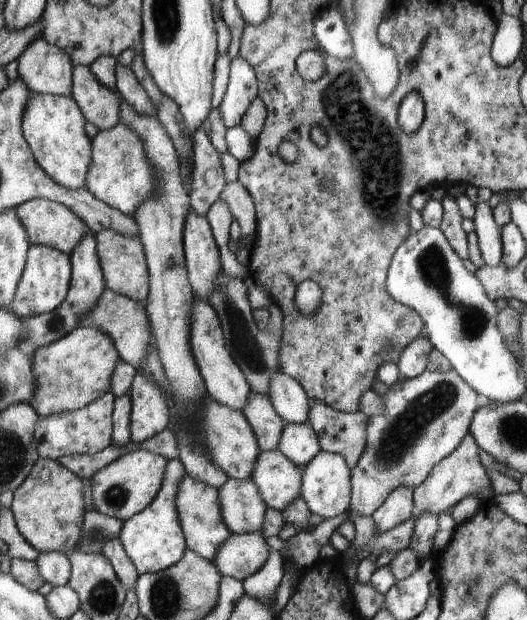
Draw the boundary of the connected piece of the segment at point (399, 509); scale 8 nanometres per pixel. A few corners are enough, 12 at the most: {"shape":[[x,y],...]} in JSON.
{"shape":[[400,486],[372,518],[380,532],[410,520],[412,486]]}

